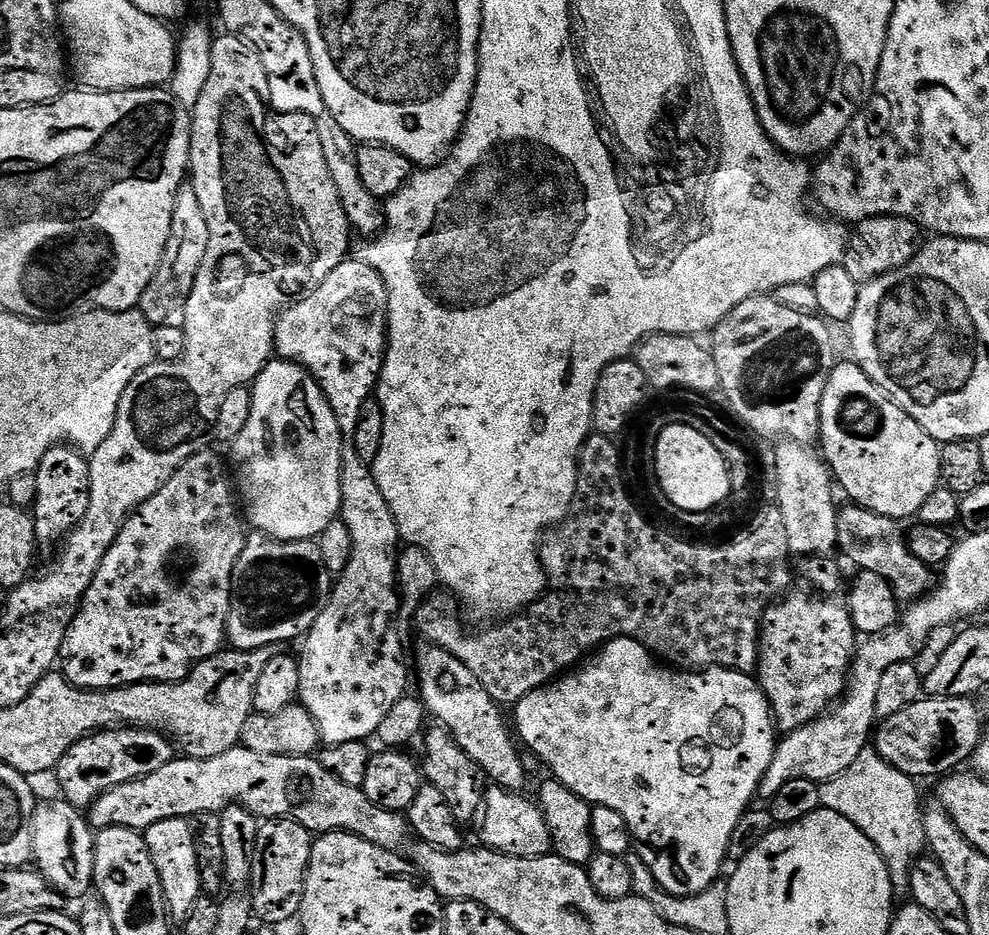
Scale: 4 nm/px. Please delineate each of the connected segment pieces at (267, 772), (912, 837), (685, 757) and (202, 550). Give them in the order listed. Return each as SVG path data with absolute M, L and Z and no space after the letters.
M243 746L216 752L209 760L173 758L166 766L162 766L162 770L154 770L154 774L146 774L140 780L131 780L114 786L109 792L103 792L87 809L86 819L96 830L143 830L154 826L154 822L175 816L189 818L203 812L219 814L233 806L245 808L264 822L291 818L296 800L300 800L292 784L304 784L304 776L300 776L300 772L292 772L292 764L308 764L312 759L312 756L254 754L254 750Z
M861 750L856 755L855 762L846 766L846 770L842 770L842 774L820 784L820 807L834 810L838 814L842 814L842 818L850 818L850 822L854 822L854 826L858 826L858 830L862 830L862 834L866 834L866 838L870 838L870 842L874 842L874 846L888 864L888 872L892 876L893 885L901 890L907 889L908 871L917 860L921 859L926 848L924 817L922 807L920 808L920 792L916 789L916 784L917 781L913 777L902 774L902 770L887 764L874 750Z
M619 636L617 640L608 641L591 659L581 663L575 670L526 694L526 698L516 703L514 712L516 712L515 735L519 737L522 744L522 739L524 739L525 746L552 771L549 773L555 779L565 784L571 792L582 797L586 803L593 806L606 806L622 814L633 841L644 847L640 852L641 858L644 859L641 861L652 871L653 877L665 892L679 897L697 895L721 879L720 871L724 868L724 859L728 856L732 835L735 834L736 827L739 826L740 819L744 816L744 811L751 806L752 799L755 798L756 791L759 790L760 783L764 780L764 775L771 770L772 759L776 756L778 729L773 720L772 707L768 705L768 700L760 689L759 683L749 673L735 672L729 668L673 670L661 663L653 653L637 641Z
M208 451L195 452L158 494L141 504L124 521L110 550L106 550L62 642L62 673L69 683L89 690L133 683L134 676L120 672L127 666L132 652L144 660L176 660L185 648L192 662L199 662L225 647L232 575L246 543L246 524L234 495L233 481L229 479L229 469L227 472L223 462Z

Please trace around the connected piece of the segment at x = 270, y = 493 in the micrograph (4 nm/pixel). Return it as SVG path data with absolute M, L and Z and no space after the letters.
M279 358L269 360L268 365L262 369L260 375L256 377L251 385L251 390L250 422L246 422L246 430L242 430L242 434L238 434L238 438L233 440L230 445L232 460L236 463L234 480L238 485L243 507L246 509L247 523L251 527L252 524L256 527L253 529L259 530L261 533L277 540L316 540L322 534L322 530L326 530L326 526L330 526L330 522L337 520L340 515L340 476L344 468L342 466L344 464L344 448L346 452L346 441L338 430L338 420L334 418L334 410L330 410L330 402L326 402L326 398L322 394L316 379L301 364L292 364L288 360Z

